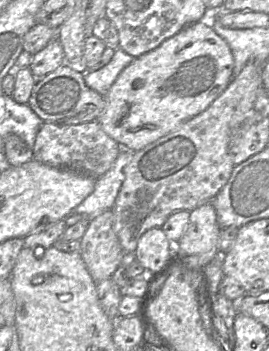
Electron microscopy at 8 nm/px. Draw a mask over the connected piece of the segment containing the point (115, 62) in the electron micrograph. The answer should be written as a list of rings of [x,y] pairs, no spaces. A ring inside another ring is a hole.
[[[118,47],[106,66],[97,71],[87,71],[84,74],[86,85],[105,97],[119,74],[130,65],[133,60],[134,58],[131,55]]]

